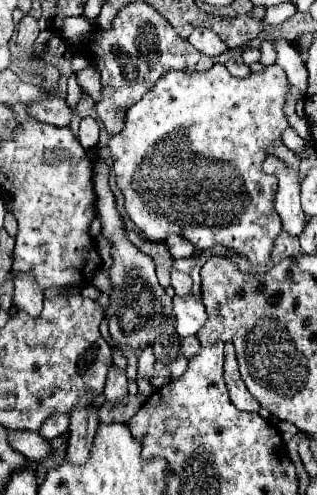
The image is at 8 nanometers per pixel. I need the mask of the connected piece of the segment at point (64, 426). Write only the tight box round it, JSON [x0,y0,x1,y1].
[40,414,70,440]

